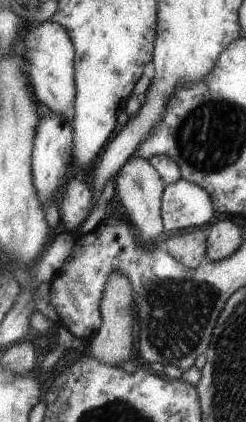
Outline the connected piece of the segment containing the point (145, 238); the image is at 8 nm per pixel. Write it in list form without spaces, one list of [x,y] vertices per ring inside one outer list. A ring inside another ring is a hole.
[[[131,156],[126,164],[119,169],[114,186],[116,194],[119,195],[123,207],[126,209],[126,215],[131,219],[137,231],[137,239],[142,243],[153,243],[161,233],[163,233],[164,221],[161,221],[161,193],[163,193],[163,183],[159,177],[159,172],[155,171],[154,166],[150,164],[143,156]]]

